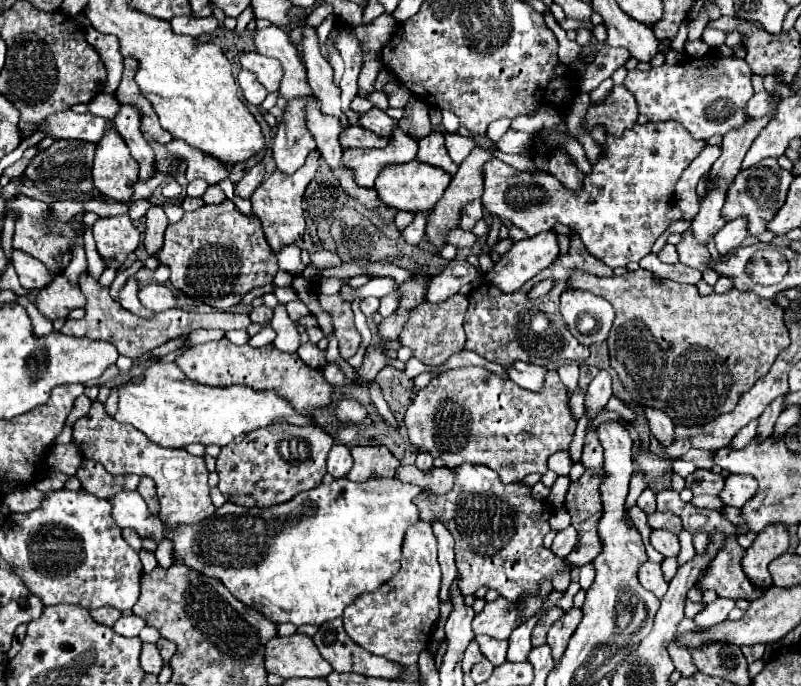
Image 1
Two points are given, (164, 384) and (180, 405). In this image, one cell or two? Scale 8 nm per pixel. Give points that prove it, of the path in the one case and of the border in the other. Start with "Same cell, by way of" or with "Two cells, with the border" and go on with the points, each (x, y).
Same cell, by way of (173, 395)

